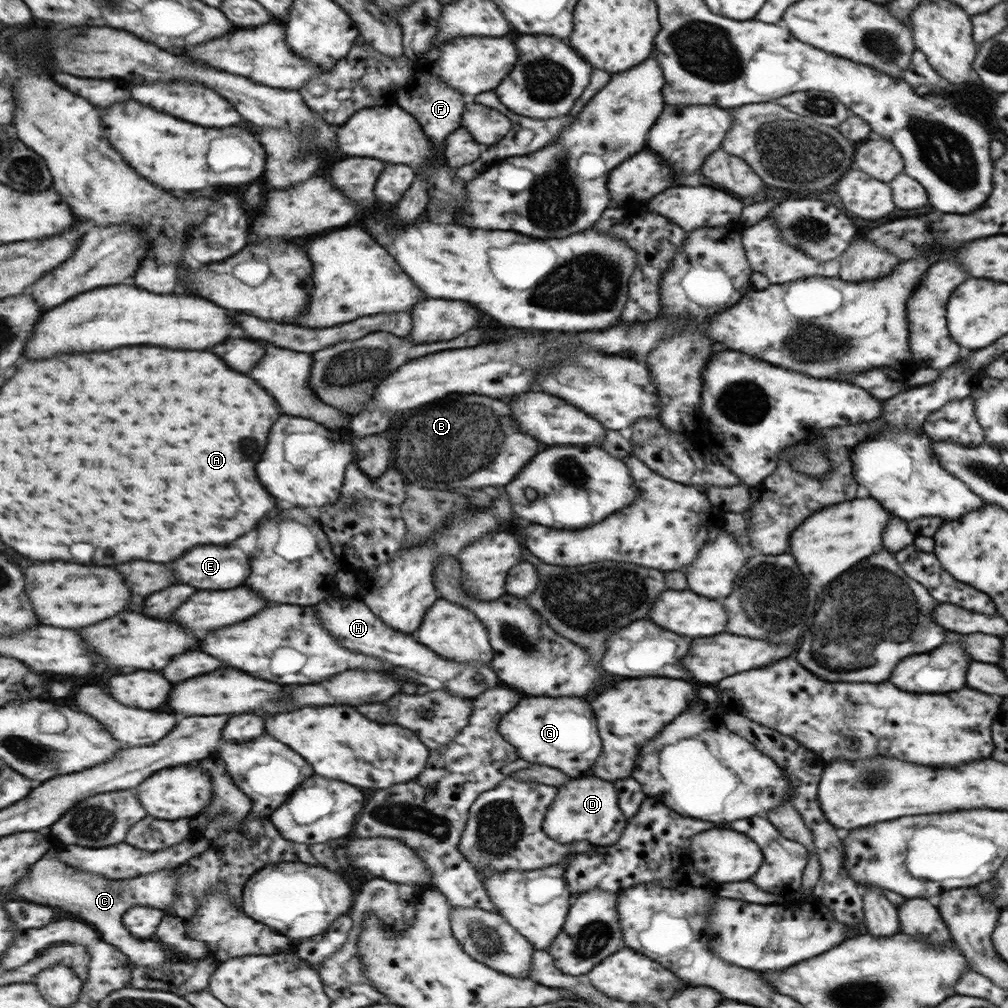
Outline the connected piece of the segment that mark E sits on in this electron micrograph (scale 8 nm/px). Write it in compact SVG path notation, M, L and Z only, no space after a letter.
M199 546L199 548L187 552L183 558L171 562L171 568L173 568L179 584L191 584L201 590L237 588L251 574L249 556L241 548L225 548L225 546Z

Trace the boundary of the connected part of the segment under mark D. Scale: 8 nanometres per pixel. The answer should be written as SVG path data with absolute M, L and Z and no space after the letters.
M581 776L571 779L558 787L558 794L546 808L542 828L551 840L559 844L575 843L578 840L591 845L610 845L622 836L627 818L618 807L617 790L611 781L595 776Z

